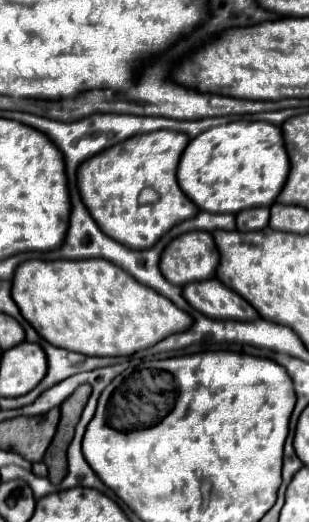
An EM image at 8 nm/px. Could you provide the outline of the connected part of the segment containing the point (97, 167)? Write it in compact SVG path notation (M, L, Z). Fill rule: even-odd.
M151 131L139 137L131 137L91 159L87 159L77 171L77 187L85 207L95 223L105 233L129 249L149 249L171 227L193 219L199 209L185 197L177 185L177 165L185 151L189 137L175 131ZM151 187L159 193L159 201L151 205L139 205L137 197L141 189Z

